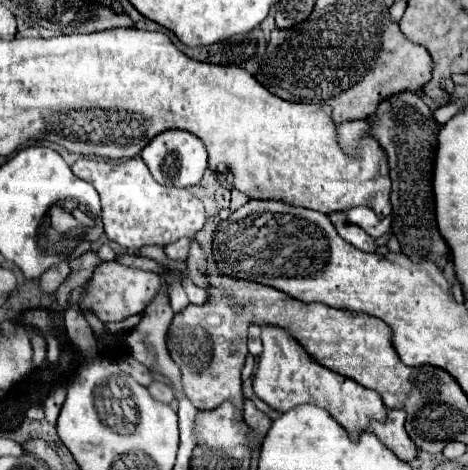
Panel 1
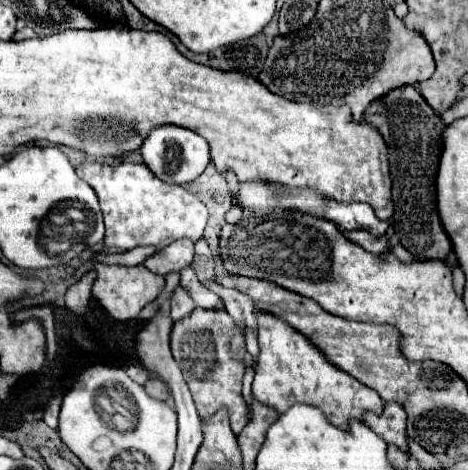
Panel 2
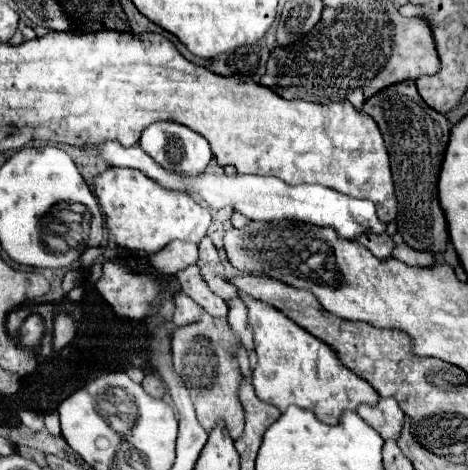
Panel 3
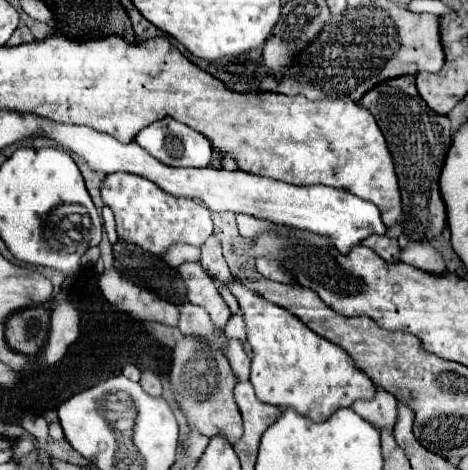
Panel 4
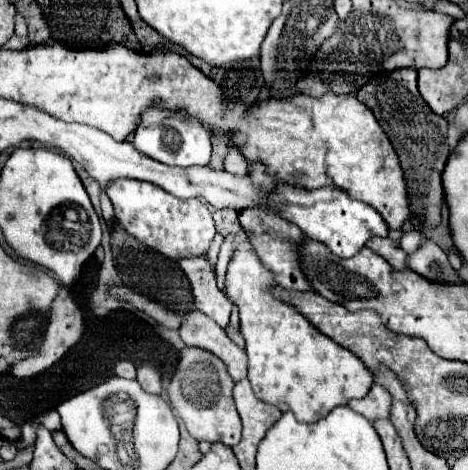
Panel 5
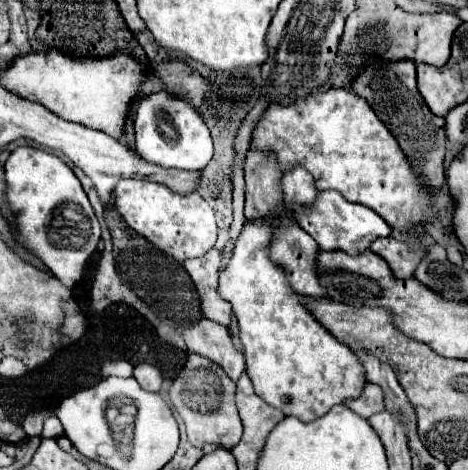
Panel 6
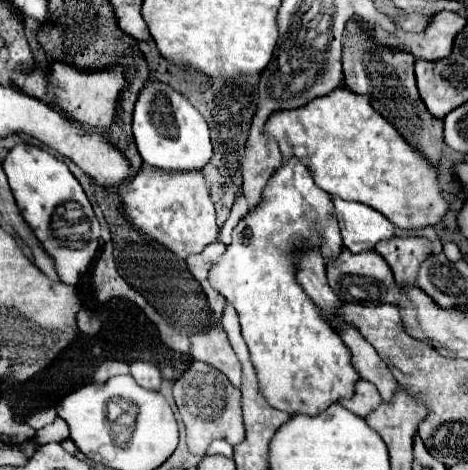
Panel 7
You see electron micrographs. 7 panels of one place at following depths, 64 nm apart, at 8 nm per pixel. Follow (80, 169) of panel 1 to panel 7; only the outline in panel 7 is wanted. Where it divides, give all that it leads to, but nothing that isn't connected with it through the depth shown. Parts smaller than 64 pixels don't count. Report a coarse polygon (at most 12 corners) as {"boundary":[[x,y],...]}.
{"boundary":[[144,168],[126,216],[182,260],[216,242],[202,172]]}

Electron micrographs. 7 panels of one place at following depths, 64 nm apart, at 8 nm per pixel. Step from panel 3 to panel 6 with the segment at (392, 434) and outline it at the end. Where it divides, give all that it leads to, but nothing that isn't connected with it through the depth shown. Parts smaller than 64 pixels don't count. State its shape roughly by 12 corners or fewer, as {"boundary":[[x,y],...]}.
{"boundary":[[366,384],[358,400],[344,402],[362,418],[384,410],[384,394],[376,384]]}

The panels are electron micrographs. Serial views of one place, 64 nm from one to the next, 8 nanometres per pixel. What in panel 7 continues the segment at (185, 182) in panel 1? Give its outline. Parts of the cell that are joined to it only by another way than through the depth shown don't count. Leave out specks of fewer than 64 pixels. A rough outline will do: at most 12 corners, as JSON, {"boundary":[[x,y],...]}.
{"boundary":[[152,80],[134,108],[144,164],[188,172],[212,158],[210,128]]}

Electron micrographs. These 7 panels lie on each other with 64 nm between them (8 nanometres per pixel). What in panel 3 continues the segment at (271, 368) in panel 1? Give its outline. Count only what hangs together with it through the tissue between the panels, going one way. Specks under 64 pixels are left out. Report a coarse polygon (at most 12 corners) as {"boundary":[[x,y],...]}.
{"boundary":[[242,298],[258,354],[252,386],[326,424],[378,404],[328,344]]}

